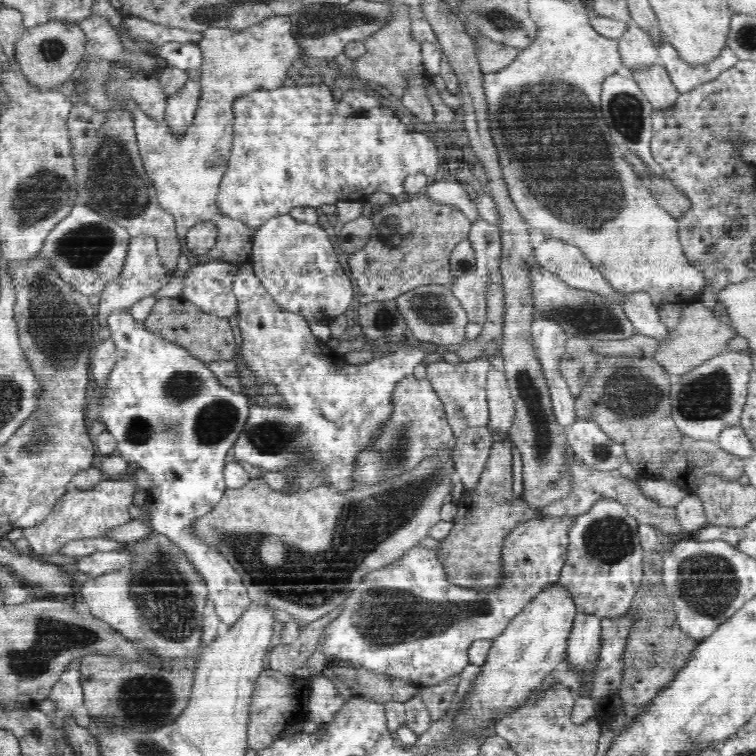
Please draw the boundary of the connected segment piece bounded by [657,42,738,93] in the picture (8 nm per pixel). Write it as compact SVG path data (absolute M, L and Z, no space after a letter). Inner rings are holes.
M660 42L657 48L658 60L664 65L669 79L679 93L687 93L704 82L711 81L728 67L734 66L738 58L729 49L720 58L706 66L688 66L678 58L670 43Z

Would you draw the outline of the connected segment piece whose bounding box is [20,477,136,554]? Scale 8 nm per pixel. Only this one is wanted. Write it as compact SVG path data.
M124 477L117 480L103 480L96 488L86 492L71 488L56 501L42 522L34 526L20 527L22 536L28 541L28 548L38 554L56 554L58 546L74 539L104 538L104 530L131 519L127 506L136 502L133 498L133 489L132 484Z

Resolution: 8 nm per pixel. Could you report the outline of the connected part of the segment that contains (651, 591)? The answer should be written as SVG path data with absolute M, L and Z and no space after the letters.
M660 549L646 552L643 558L643 579L634 593L632 606L642 610L643 618L636 630L628 638L628 646L624 652L624 680L620 686L620 694L624 697L626 727L632 729L656 704L660 693L676 680L677 674L687 665L689 656L699 645L699 641L690 638L678 625L674 605L668 598L663 583L663 560Z

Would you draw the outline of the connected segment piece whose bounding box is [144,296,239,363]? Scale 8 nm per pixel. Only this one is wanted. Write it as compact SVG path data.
M159 298L156 306L144 321L148 330L162 334L168 340L191 350L192 354L209 363L213 360L226 360L238 357L238 340L230 326L229 319L204 313L197 304L183 298Z

